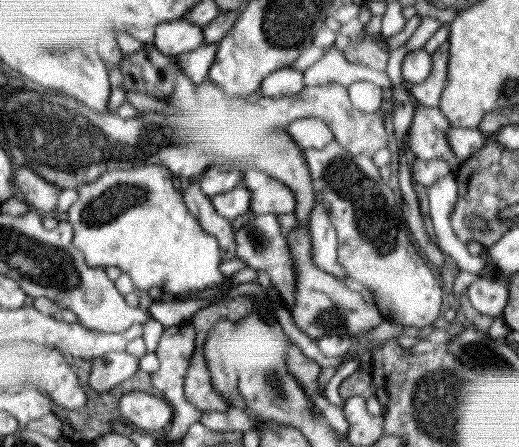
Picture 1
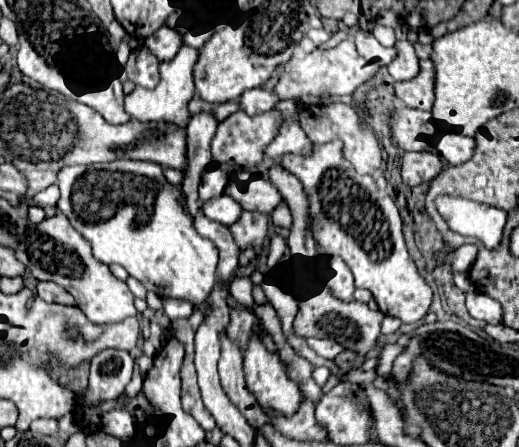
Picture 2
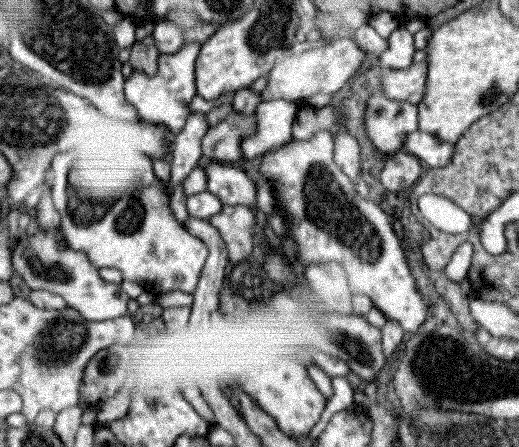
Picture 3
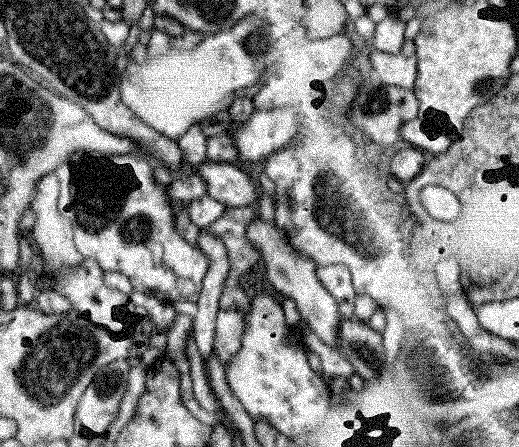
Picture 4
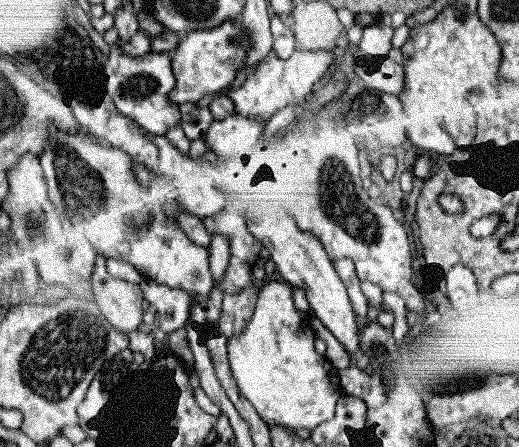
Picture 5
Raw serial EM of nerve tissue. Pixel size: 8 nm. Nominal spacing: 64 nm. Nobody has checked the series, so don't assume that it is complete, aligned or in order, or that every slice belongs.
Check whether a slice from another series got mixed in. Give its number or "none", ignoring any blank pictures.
none

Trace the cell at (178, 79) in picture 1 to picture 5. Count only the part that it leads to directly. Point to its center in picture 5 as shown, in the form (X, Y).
(125, 20)

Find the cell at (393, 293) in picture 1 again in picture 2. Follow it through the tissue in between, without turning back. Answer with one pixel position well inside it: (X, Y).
(349, 217)

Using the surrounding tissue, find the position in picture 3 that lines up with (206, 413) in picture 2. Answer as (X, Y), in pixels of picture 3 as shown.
(206, 402)

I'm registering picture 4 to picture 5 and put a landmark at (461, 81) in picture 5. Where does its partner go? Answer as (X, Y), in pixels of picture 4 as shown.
(468, 71)

